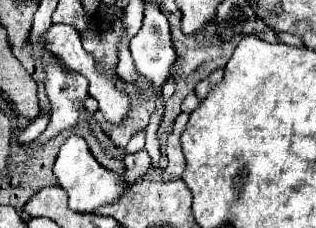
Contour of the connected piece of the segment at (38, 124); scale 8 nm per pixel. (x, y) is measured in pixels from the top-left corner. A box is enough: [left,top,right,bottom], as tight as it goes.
[17,110,49,144]

